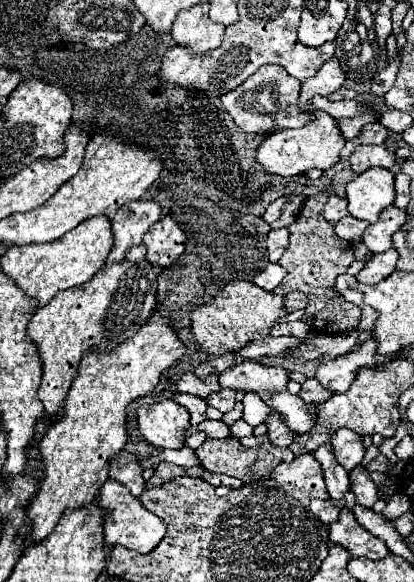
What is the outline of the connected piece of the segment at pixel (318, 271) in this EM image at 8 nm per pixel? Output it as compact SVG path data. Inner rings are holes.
M321 191L317 195L311 195L305 199L305 203L299 209L297 219L293 225L289 225L289 247L285 249L279 265L287 271L285 279L279 287L275 287L273 293L287 295L289 291L301 291L305 293L311 303L305 309L303 321L311 327L313 333L323 335L335 335L353 331L359 325L361 309L349 301L345 301L339 291L335 289L335 277L345 273L347 267L353 263L353 247L335 235L333 223L329 223L323 217L323 205L327 203L327 191ZM323 317L323 319L317 319Z

